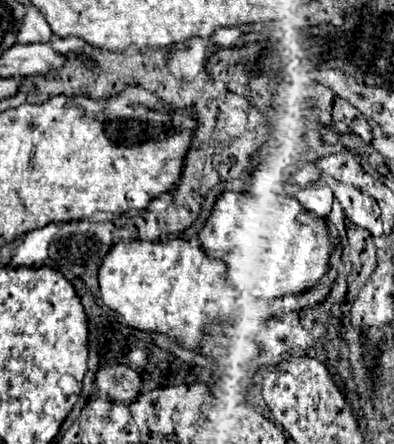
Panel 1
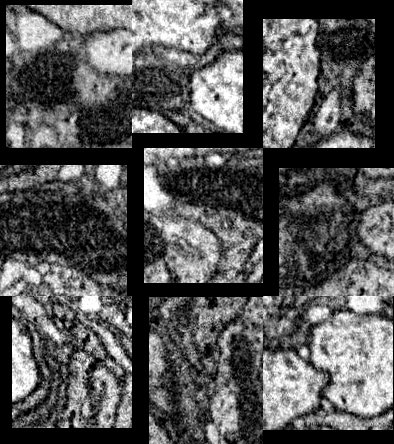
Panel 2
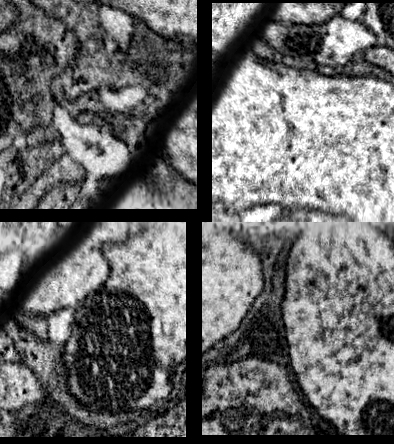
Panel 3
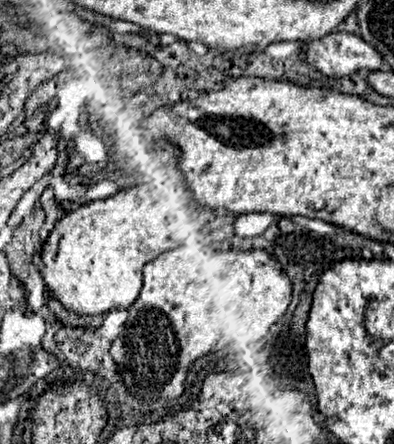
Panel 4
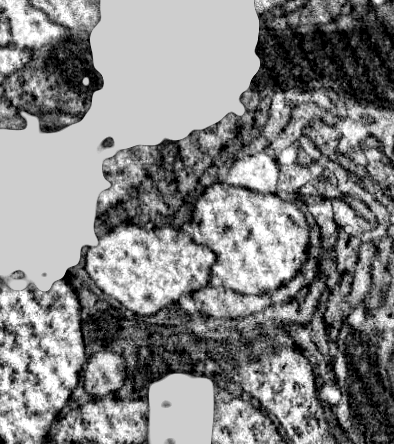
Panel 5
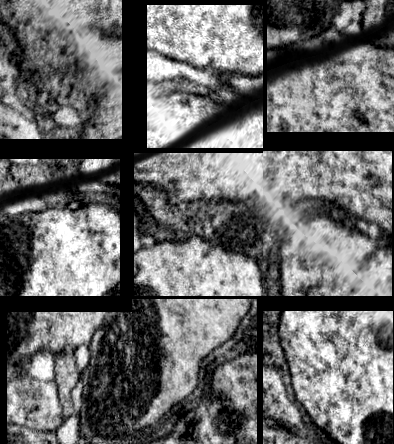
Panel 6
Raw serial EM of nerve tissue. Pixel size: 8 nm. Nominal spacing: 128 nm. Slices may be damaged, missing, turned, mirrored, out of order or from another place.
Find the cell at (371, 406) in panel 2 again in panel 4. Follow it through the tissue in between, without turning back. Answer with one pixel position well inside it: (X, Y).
(93, 260)

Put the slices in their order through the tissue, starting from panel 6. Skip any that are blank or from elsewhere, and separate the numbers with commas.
6, 3, 4, 1, 5, 2

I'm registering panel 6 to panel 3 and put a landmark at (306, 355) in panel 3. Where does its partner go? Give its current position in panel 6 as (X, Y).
(310, 373)

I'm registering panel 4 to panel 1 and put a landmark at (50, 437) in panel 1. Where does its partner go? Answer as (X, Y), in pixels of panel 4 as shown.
(347, 438)

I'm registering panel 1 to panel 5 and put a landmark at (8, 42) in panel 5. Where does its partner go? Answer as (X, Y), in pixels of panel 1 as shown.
(8, 48)

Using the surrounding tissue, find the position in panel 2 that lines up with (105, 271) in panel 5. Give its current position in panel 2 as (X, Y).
(216, 108)

